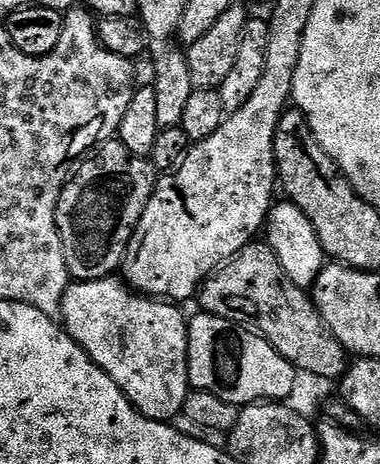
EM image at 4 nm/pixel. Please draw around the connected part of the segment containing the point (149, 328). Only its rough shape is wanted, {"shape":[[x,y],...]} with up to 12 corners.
{"shape":[[70,282],[60,322],[139,414],[185,409],[180,306]]}

